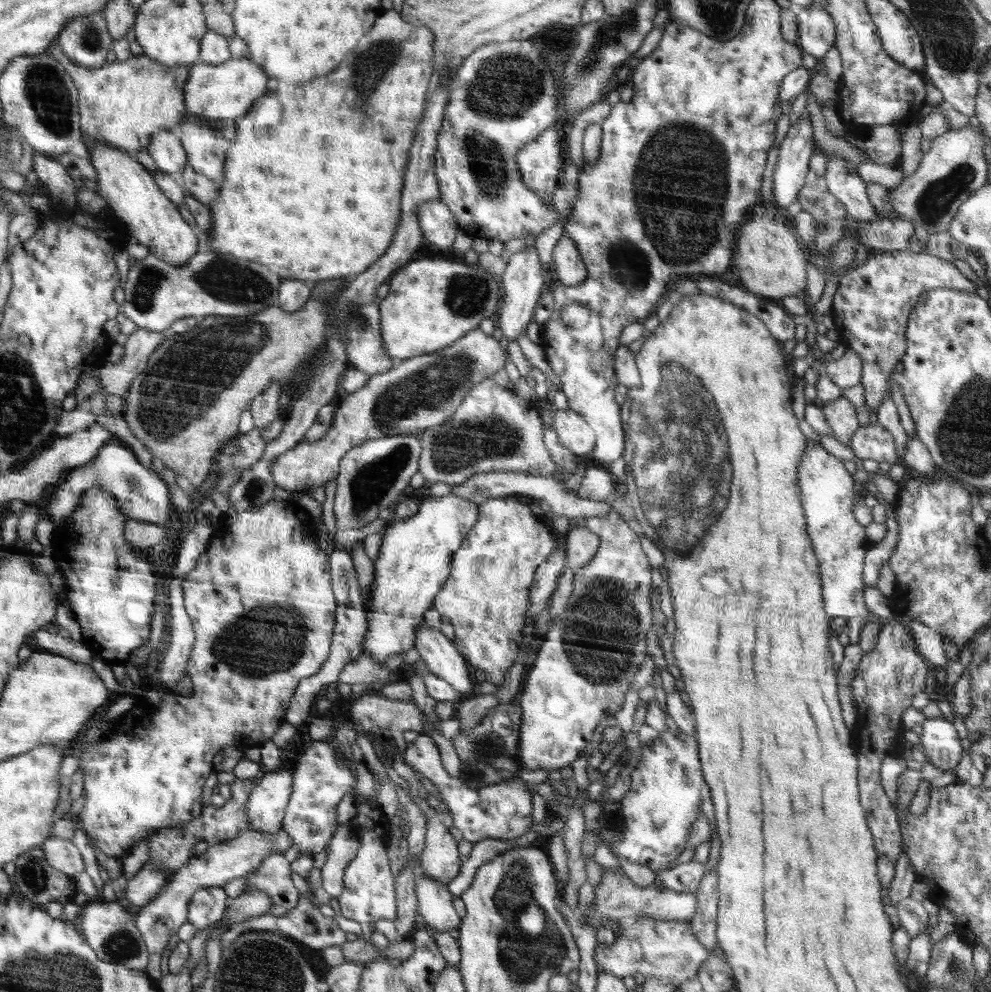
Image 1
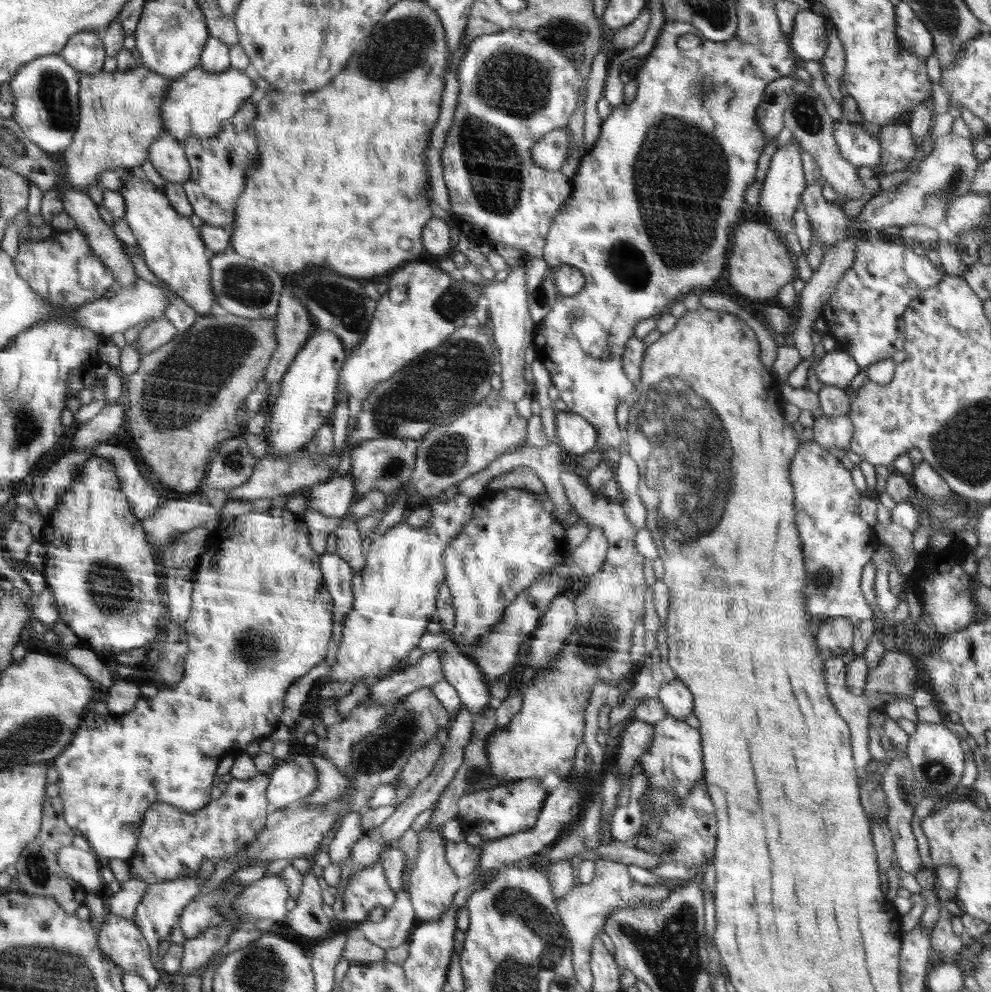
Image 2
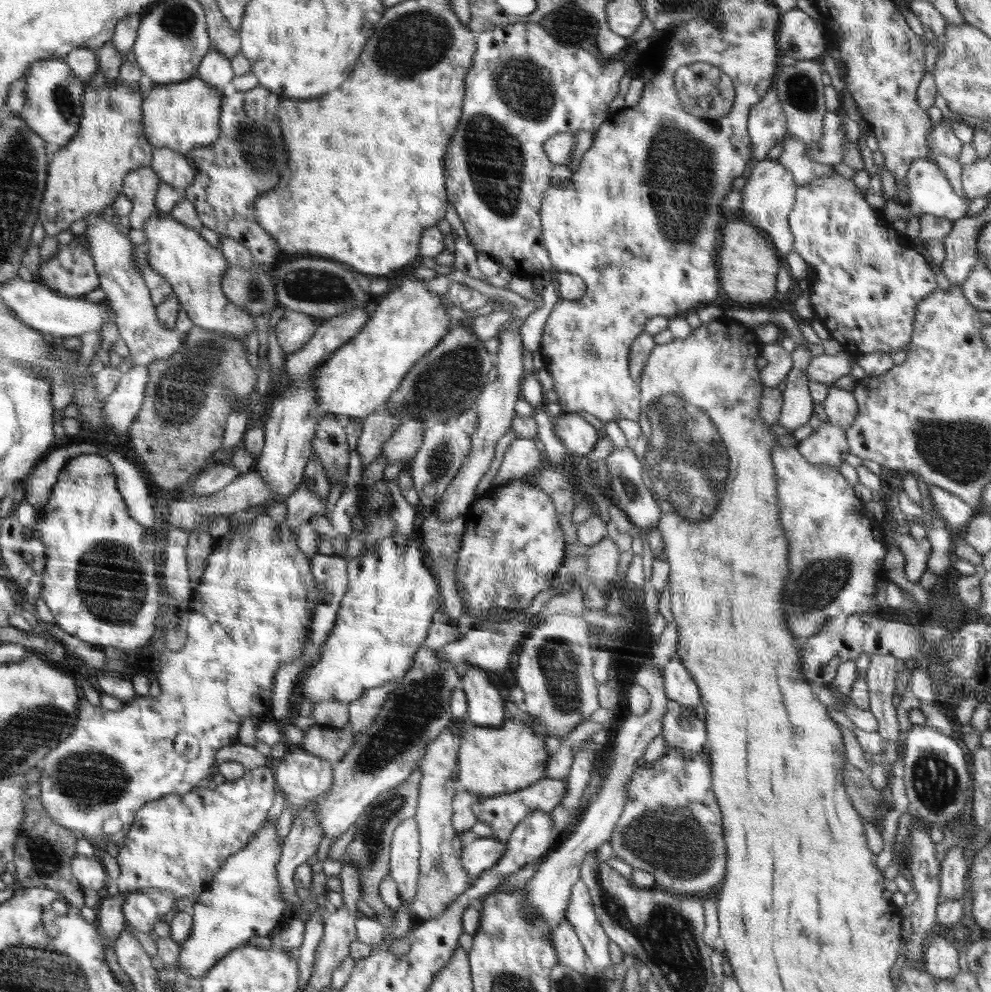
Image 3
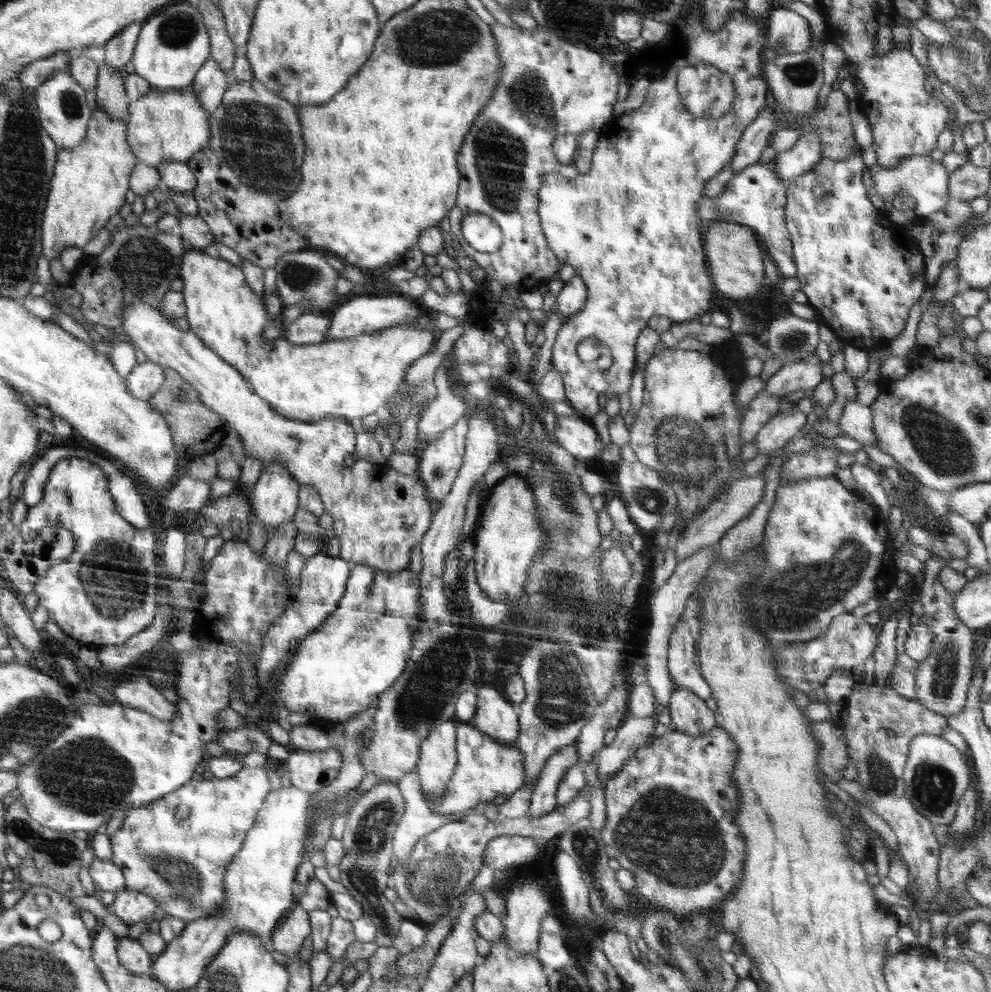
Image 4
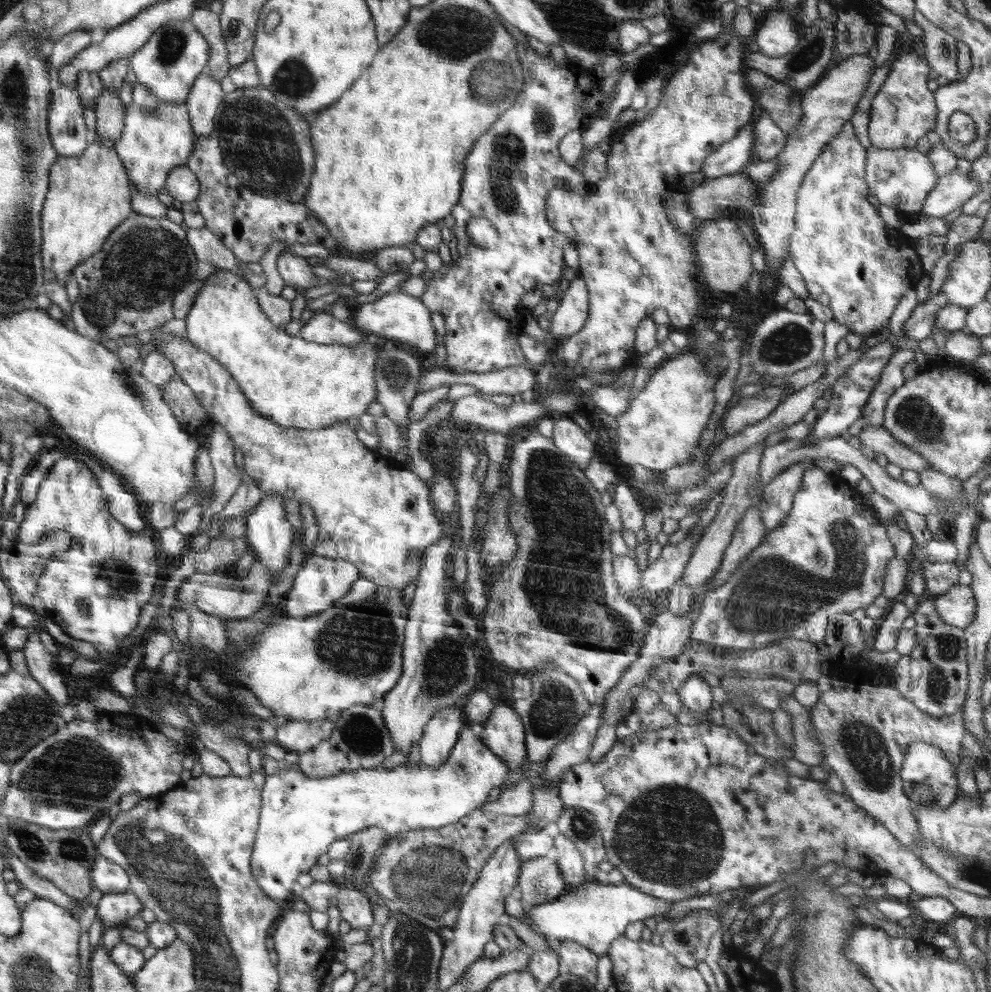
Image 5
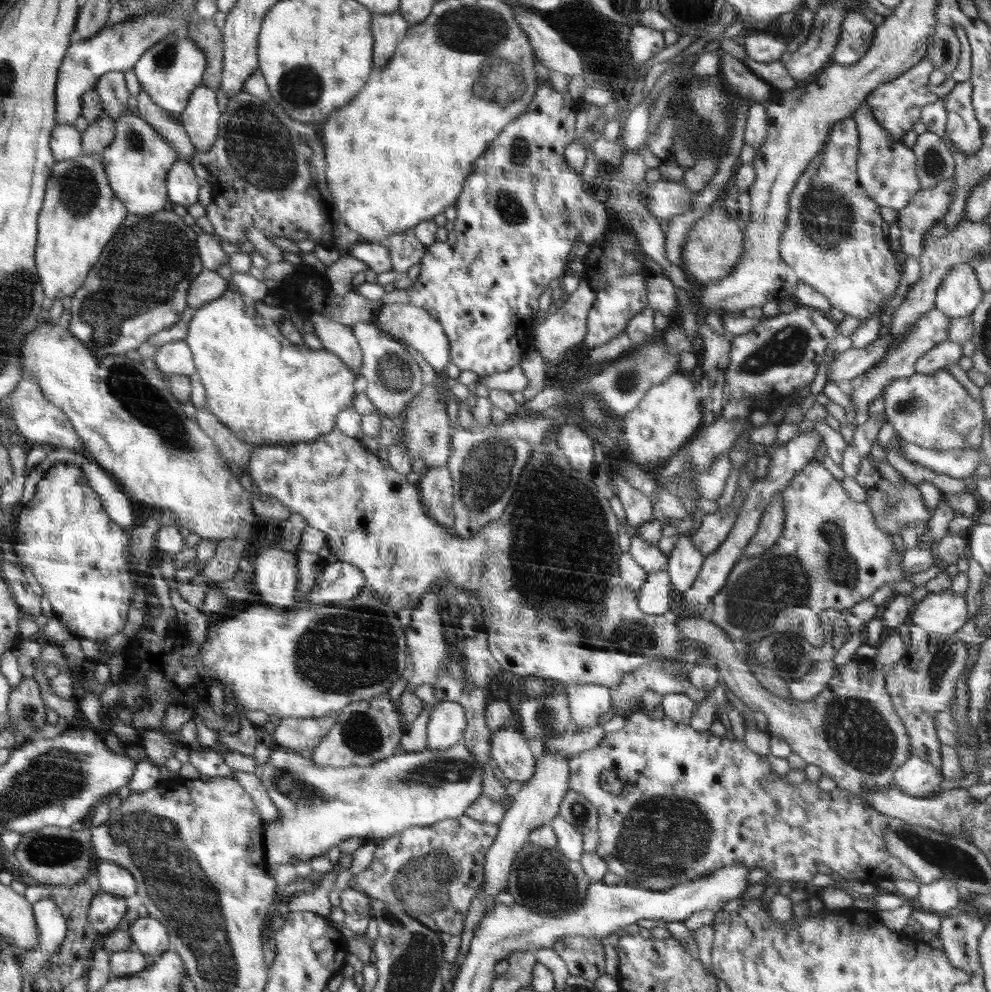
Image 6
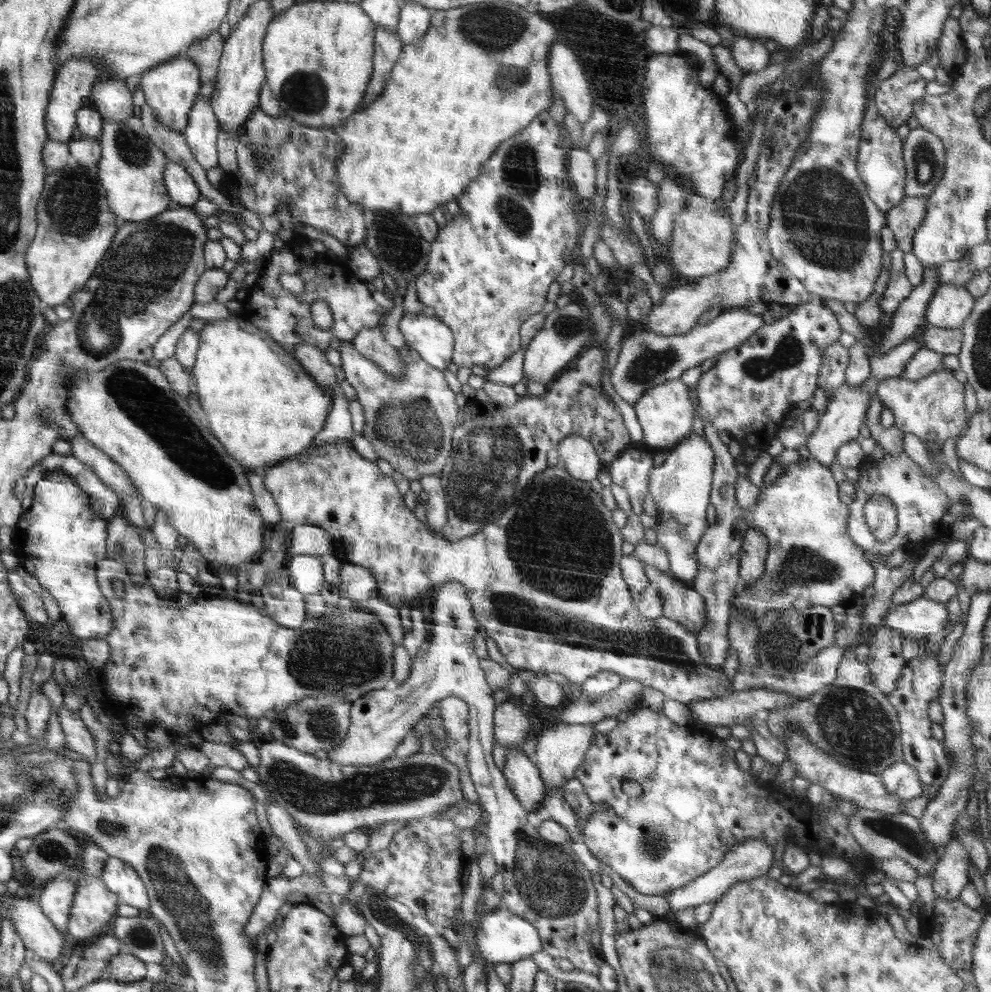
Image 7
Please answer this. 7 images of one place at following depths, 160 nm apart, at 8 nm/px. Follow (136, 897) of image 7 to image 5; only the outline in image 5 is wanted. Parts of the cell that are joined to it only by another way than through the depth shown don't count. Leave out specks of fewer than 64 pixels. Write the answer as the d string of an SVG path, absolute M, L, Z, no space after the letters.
M97 856L91 868L91 879L93 888L103 893L121 893L129 888L129 873L116 861L108 860L106 857Z

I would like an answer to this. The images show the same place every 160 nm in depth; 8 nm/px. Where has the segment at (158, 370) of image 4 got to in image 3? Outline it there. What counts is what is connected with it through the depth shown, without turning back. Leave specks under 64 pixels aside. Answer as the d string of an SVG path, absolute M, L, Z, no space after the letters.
M133 365L122 375L114 392L108 396L104 413L110 420L111 430L124 437L129 432L144 400L144 389L149 377L149 367Z

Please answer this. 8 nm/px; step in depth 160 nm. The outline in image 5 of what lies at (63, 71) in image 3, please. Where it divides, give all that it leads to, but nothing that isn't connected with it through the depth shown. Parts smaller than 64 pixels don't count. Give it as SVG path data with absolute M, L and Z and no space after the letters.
M58 85L52 89L52 104L48 114L48 123L51 143L60 155L69 157L82 155L90 145L91 133L87 130L83 112L84 106L75 86Z

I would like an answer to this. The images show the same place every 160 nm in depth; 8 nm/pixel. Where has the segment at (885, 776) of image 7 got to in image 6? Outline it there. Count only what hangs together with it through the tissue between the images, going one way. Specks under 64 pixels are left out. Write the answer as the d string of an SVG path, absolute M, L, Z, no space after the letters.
M911 755L894 773L894 786L914 797L936 797L945 773L920 755Z

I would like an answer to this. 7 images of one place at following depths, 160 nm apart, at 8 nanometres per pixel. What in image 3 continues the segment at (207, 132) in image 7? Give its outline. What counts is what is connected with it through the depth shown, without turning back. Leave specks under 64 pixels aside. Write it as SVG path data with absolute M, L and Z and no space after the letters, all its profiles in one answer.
M211 49L203 56L199 64L197 77L206 84L220 91L234 78L233 68L229 58L220 54L216 49Z

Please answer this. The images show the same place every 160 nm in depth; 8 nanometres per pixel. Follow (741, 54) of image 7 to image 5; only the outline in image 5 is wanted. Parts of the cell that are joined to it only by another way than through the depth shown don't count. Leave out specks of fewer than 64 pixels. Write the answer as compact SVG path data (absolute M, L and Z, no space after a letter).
M779 9L772 11L764 25L756 29L751 40L758 44L763 55L779 57L792 52L800 36L791 13Z

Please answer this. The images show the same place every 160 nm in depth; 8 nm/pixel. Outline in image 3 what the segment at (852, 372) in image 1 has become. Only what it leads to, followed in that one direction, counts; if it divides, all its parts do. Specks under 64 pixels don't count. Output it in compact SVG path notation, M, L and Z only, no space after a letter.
M844 350L835 355L824 353L813 357L805 370L805 375L809 381L834 385L841 376L851 374L853 360L853 355Z

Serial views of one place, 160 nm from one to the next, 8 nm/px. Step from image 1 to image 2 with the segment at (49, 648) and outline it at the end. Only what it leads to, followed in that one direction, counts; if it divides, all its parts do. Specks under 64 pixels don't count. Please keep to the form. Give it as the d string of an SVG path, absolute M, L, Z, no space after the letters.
M80 644L74 648L66 648L65 656L69 663L74 664L75 668L79 669L79 672L96 680L106 689L109 689L114 683L111 670L88 646Z

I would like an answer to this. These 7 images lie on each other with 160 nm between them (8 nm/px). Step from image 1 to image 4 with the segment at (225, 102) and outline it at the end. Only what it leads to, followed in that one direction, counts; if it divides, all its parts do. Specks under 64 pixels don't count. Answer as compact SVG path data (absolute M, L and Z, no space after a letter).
M192 86L180 90L150 90L129 103L127 141L132 152L149 167L157 168L168 161L186 163L207 146L211 139L209 114L200 104Z

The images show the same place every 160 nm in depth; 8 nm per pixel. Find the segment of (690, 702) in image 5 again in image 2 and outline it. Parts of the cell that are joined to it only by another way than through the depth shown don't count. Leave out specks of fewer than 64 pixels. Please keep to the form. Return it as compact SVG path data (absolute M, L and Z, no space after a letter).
M667 715L664 717L664 720L660 720L660 723L656 723L654 725L654 740L652 742L652 745L650 746L650 749L648 749L644 754L641 754L637 758L637 763L640 764L642 767L642 773L644 773L644 776L648 777L648 787L647 790L650 788L661 788L662 790L665 790L666 792L671 792L674 797L680 797L680 799L684 800L684 797L688 797L688 793L691 791L691 788L698 784L701 780L703 780L703 752L702 752L702 746L701 746L701 738L700 732L697 729L691 728L686 724L685 720L678 720L676 717L672 717L670 715Z

